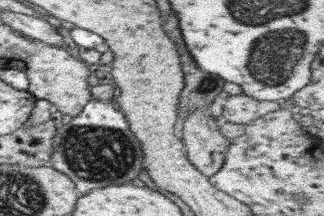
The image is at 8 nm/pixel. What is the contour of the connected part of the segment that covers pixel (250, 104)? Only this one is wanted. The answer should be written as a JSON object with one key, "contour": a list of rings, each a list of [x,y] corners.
{"contour":[[[244,94],[228,95],[221,101],[222,121],[246,125],[271,111],[276,111],[279,106],[275,101],[258,101]]]}

